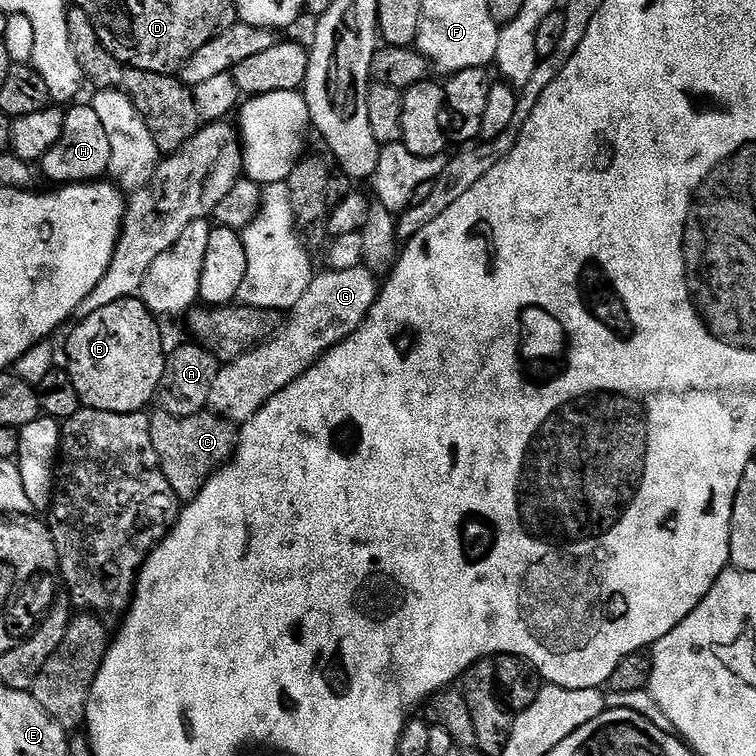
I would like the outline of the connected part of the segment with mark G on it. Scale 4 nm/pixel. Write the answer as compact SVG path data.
M365 266L346 270L317 271L306 294L291 308L284 321L284 327L267 342L254 350L242 354L233 364L225 364L220 369L214 386L210 389L208 408L219 416L224 416L237 426L243 426L274 394L286 390L306 370L313 368L334 346L338 346L370 314L381 285L376 284L377 273Z

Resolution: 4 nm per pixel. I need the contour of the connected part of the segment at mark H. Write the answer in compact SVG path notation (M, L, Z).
M91 103L79 104L72 106L77 106L77 108L69 107L64 112L62 138L58 138L58 142L54 142L52 149L44 155L44 159L38 164L43 179L45 176L46 179L53 180L51 183L56 186L99 181L110 166L110 138L106 134L106 126L102 126Z

